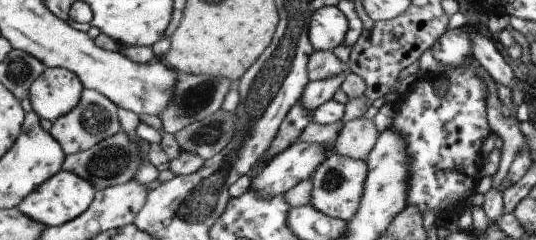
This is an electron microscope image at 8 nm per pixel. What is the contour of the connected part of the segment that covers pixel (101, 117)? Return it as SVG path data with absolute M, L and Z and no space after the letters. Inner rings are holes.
M85 88L81 103L77 104L72 112L55 121L50 132L60 142L66 156L87 151L97 146L99 142L122 132L120 109L104 93Z

